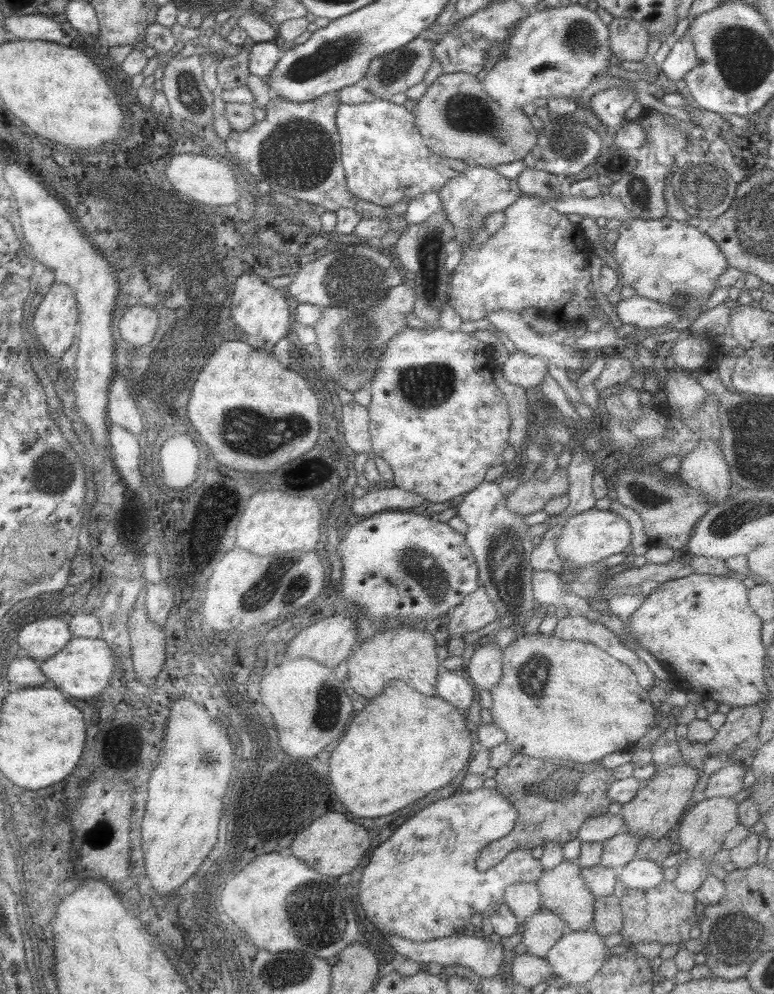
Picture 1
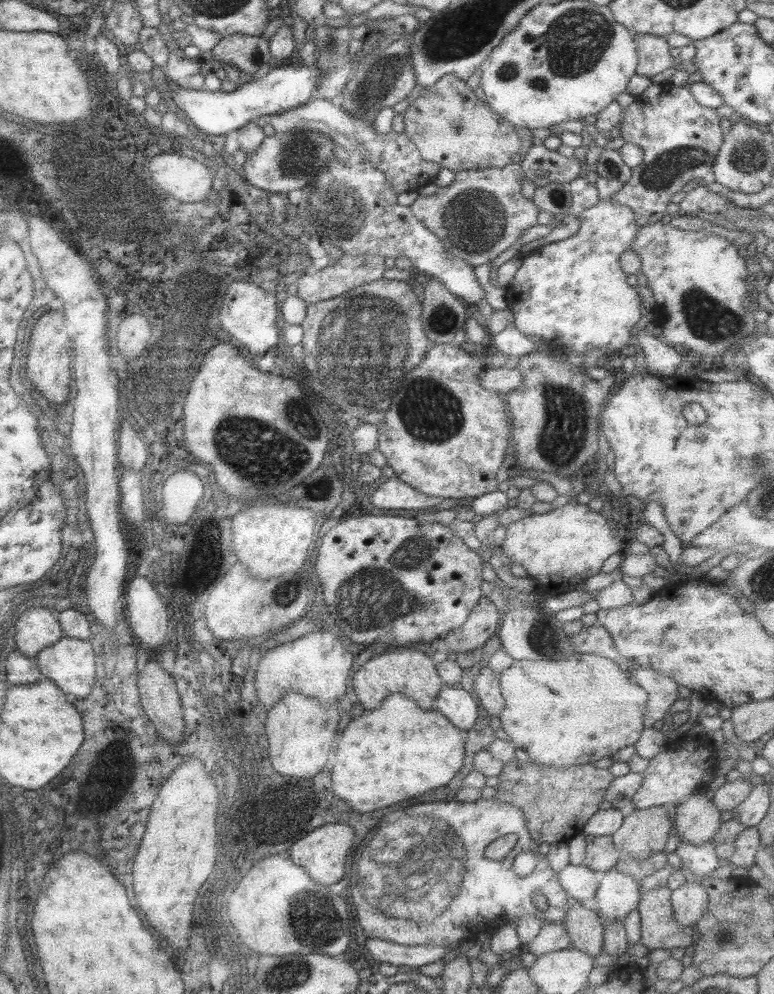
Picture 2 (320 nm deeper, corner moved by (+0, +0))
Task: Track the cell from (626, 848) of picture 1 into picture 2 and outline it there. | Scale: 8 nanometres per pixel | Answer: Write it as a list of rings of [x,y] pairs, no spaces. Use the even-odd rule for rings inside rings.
[[[610,837],[588,838],[584,851],[581,865],[594,872],[605,872],[613,868],[621,857],[621,852],[615,850]]]

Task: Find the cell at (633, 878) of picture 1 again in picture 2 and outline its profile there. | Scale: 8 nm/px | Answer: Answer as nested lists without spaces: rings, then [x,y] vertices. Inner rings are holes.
[[[614,868],[605,871],[595,892],[598,917],[605,923],[622,923],[629,912],[636,909],[641,894],[639,886],[628,874]]]

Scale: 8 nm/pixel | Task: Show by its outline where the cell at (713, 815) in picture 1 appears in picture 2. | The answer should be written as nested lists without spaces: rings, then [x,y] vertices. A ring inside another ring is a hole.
[[[693,795],[676,805],[672,825],[681,842],[698,845],[712,839],[719,828],[721,812],[703,795]]]

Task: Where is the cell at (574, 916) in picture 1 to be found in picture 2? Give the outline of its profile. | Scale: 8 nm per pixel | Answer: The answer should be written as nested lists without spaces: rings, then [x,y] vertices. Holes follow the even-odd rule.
[[[567,898],[567,911],[565,911],[565,919],[561,924],[569,935],[574,950],[584,952],[591,959],[594,959],[602,952],[602,926],[595,911],[586,910],[577,901]]]

